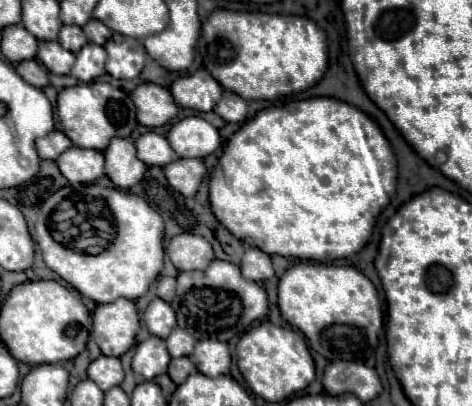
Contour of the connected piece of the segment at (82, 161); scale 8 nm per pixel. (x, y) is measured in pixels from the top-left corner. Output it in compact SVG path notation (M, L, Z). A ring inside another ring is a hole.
M70 147L56 159L60 173L72 183L94 183L104 175L104 155L100 151L88 151Z

